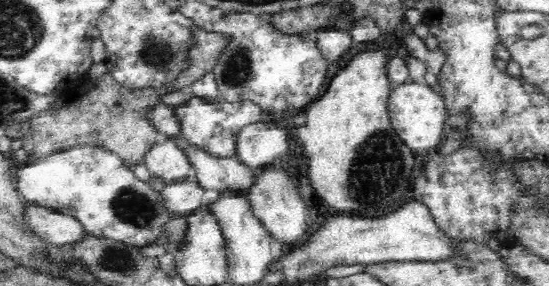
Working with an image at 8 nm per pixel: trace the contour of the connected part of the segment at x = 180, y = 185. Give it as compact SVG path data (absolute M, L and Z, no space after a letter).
M190 176L166 184L162 189L165 208L171 212L179 212L180 217L185 217L201 205L203 186L199 179L190 179Z

